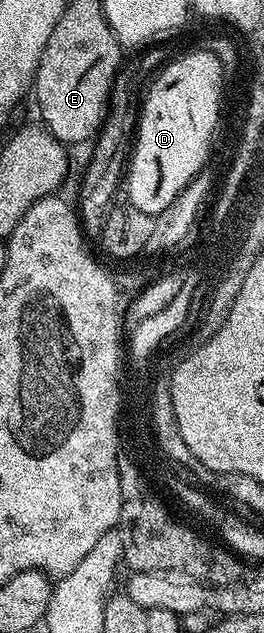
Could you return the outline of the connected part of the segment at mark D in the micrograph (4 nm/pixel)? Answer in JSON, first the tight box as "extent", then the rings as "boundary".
{"extent":[126,51,224,215],"boundary":[[[205,51],[197,52],[198,53],[188,53],[185,57],[178,58],[177,61],[173,61],[173,59],[169,60],[167,64],[159,70],[158,76],[160,75],[160,78],[158,78],[156,82],[153,80],[151,84],[147,86],[146,96],[143,98],[142,108],[139,110],[138,128],[134,134],[134,148],[130,153],[130,164],[126,169],[126,189],[128,185],[126,196],[129,201],[134,203],[134,207],[138,207],[138,211],[146,211],[147,213],[155,215],[163,211],[164,208],[169,207],[175,197],[190,184],[192,178],[195,177],[201,169],[205,168],[207,161],[204,160],[208,157],[208,149],[211,150],[213,148],[213,138],[209,134],[209,129],[211,129],[210,122],[218,120],[224,75],[220,67],[220,61],[214,54]]]}

